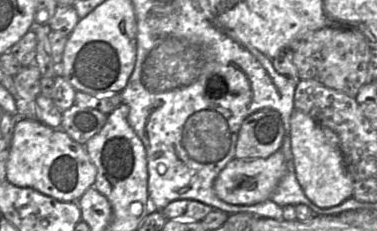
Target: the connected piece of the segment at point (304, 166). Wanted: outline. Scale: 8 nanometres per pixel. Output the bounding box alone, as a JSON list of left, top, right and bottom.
[288,110,353,208]

